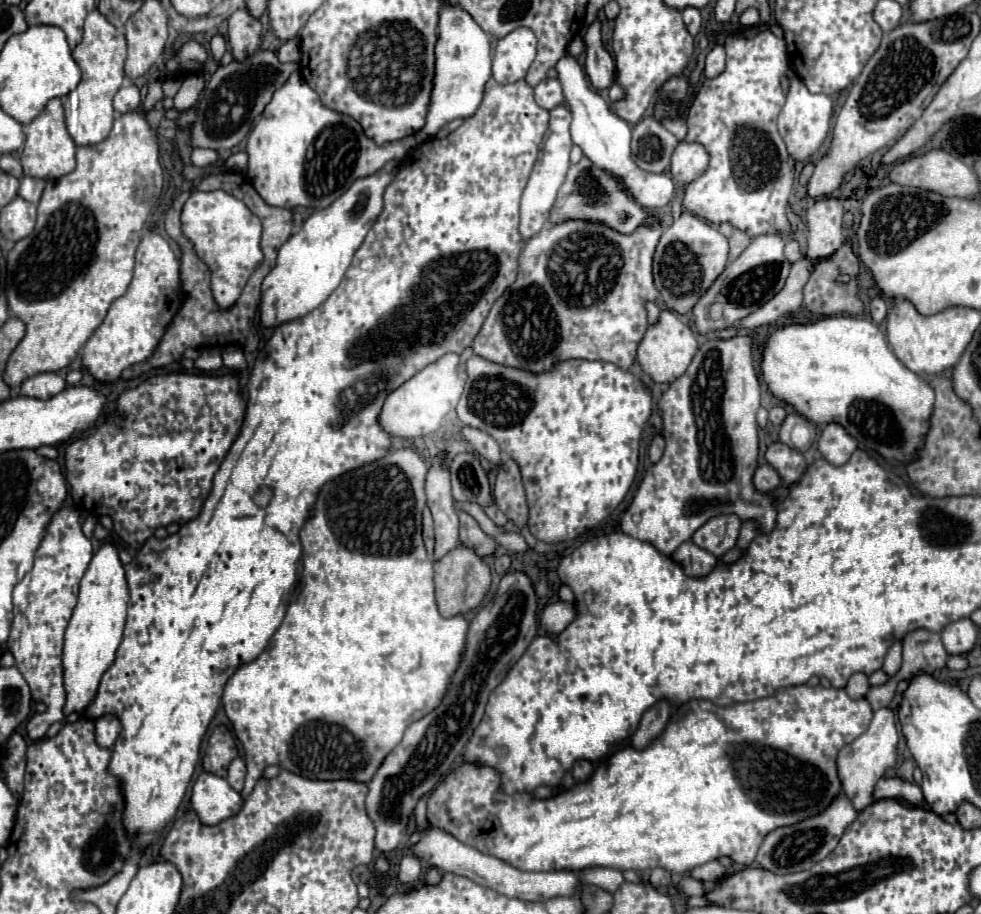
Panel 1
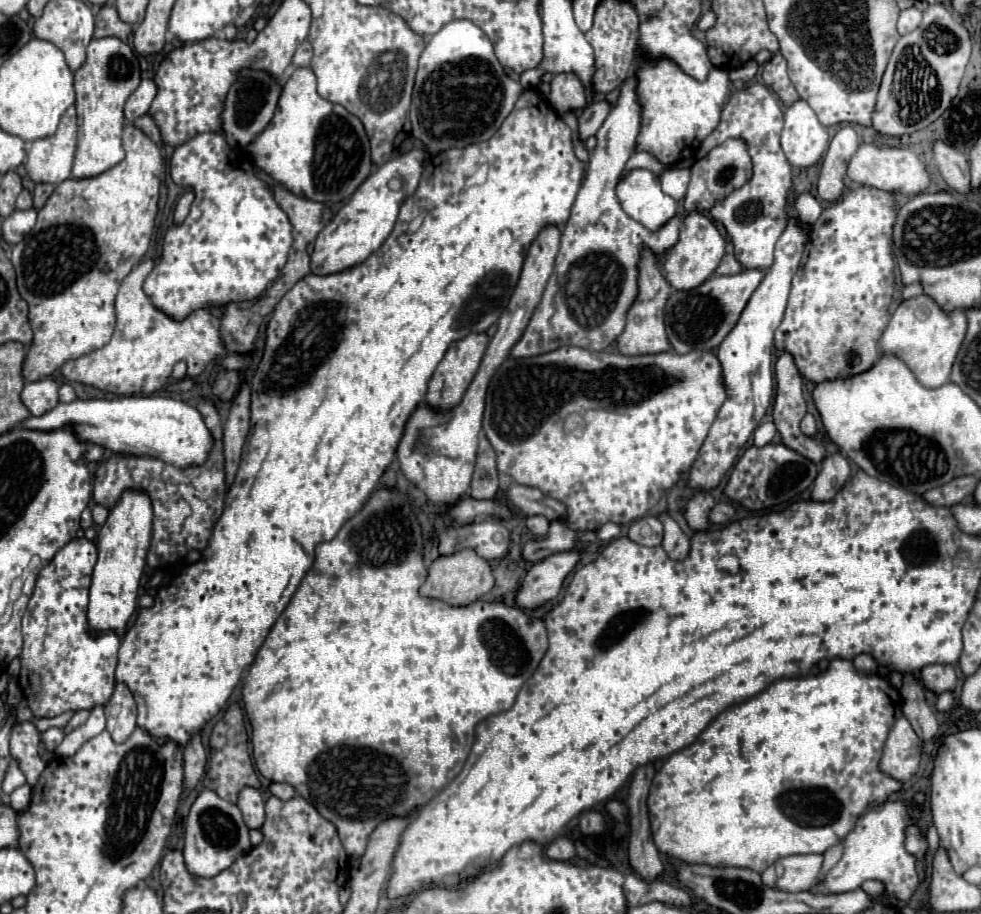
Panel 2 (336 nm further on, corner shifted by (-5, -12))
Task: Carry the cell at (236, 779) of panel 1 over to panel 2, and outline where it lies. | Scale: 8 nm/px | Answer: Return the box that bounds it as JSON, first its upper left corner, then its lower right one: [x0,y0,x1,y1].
[237,786,265,828]

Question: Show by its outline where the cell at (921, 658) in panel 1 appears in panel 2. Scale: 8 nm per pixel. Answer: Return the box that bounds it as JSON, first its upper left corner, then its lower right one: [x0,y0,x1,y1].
[921,664,957,694]

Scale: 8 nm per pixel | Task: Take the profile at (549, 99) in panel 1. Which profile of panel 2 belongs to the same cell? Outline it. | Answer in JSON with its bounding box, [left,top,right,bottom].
[549,74,587,116]

